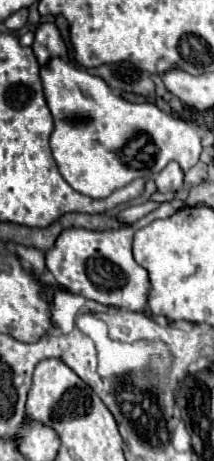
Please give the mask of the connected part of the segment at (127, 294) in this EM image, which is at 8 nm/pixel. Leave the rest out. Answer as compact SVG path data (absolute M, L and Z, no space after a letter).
M69 228L61 232L55 246L45 254L47 268L55 282L73 294L95 300L103 306L125 308L131 312L145 312L151 290L149 274L139 266L131 252L133 228L93 232L83 228Z

